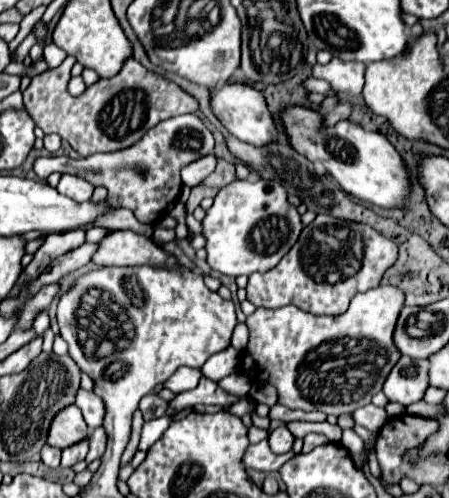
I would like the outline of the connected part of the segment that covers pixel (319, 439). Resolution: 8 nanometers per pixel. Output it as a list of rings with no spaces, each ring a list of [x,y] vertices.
[[[311,433],[311,435],[305,435],[305,445],[303,445],[303,453],[309,453],[311,449],[315,449],[315,447],[319,447],[319,445],[323,445],[323,443],[329,443],[329,439],[325,437],[325,435],[321,435],[321,433]]]

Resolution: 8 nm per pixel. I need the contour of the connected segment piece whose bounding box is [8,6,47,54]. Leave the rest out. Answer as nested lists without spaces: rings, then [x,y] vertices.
[[[39,6],[22,19],[20,23],[20,30],[17,36],[15,37],[15,39],[13,39],[13,41],[8,43],[9,51],[11,52],[10,54],[12,54],[16,50],[19,44],[31,32],[35,23],[42,18],[43,14],[46,11],[46,8],[47,6]]]

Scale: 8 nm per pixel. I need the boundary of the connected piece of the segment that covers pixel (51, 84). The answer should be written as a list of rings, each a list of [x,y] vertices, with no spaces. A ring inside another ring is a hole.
[[[68,55],[57,69],[47,69],[45,73],[35,75],[31,85],[23,91],[23,105],[45,135],[57,133],[81,157],[131,147],[159,121],[183,113],[197,113],[197,101],[191,95],[187,95],[173,81],[167,81],[165,77],[145,69],[133,57],[127,59],[119,75],[99,79],[79,97],[73,97],[67,85],[76,62],[75,57]]]

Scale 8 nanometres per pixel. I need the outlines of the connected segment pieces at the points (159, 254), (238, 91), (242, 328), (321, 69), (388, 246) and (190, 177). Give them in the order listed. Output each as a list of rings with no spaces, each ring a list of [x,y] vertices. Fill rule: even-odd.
[[[123,229],[107,233],[93,253],[91,261],[95,265],[155,265],[155,267],[179,267],[175,257],[167,255],[149,237]]]
[[[225,83],[223,87],[211,91],[211,111],[221,121],[221,125],[231,135],[235,135],[239,141],[251,143],[255,147],[263,147],[265,143],[271,141],[269,131],[275,129],[273,115],[267,109],[265,97],[257,89],[253,89],[251,85],[245,85],[245,83]]]
[[[238,323],[233,331],[231,346],[238,351],[244,351],[249,340],[249,330],[245,323]]]
[[[331,59],[327,65],[315,65],[313,67],[313,77],[325,79],[333,91],[337,93],[353,93],[361,95],[363,89],[363,73],[365,65],[363,63],[341,63],[339,59]]]
[[[317,215],[303,227],[291,251],[267,273],[253,273],[247,285],[247,299],[255,307],[279,309],[297,305],[313,315],[341,315],[359,291],[369,291],[381,283],[383,273],[395,263],[397,245],[365,223],[347,223],[333,215]],[[345,247],[345,269],[337,269],[339,251]]]
[[[207,155],[203,159],[197,159],[193,163],[189,163],[187,167],[183,167],[181,171],[181,177],[183,177],[183,183],[193,189],[197,185],[201,185],[201,181],[215,169],[215,157],[213,155]]]

